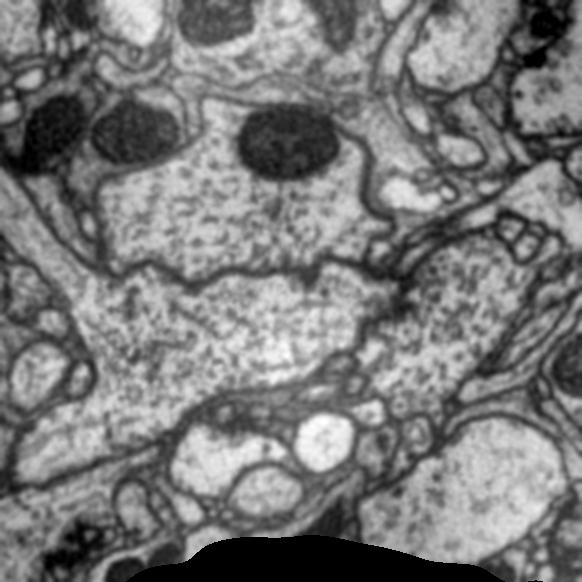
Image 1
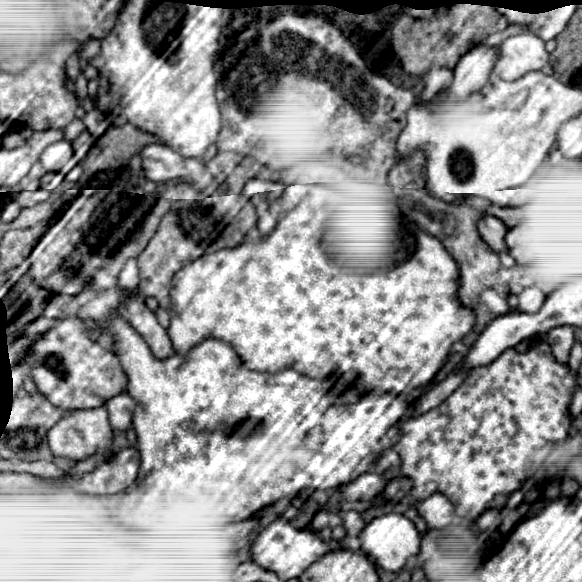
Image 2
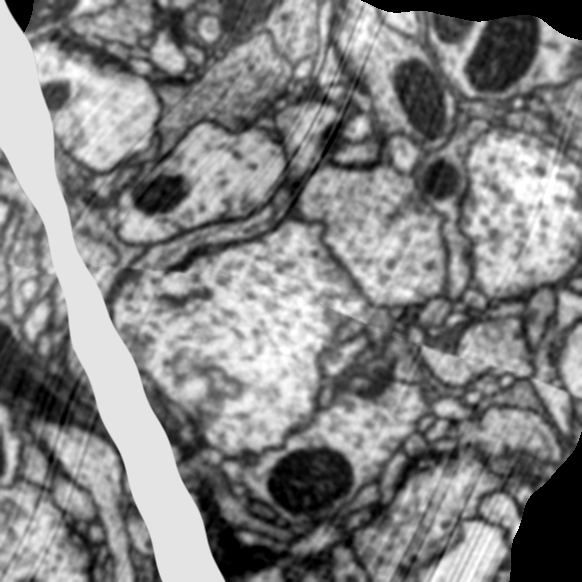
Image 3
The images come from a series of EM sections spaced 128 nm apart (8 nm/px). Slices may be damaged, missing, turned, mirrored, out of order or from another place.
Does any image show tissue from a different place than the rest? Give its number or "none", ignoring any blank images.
none

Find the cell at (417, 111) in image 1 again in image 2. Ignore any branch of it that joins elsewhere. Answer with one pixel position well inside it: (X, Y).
(493, 230)

